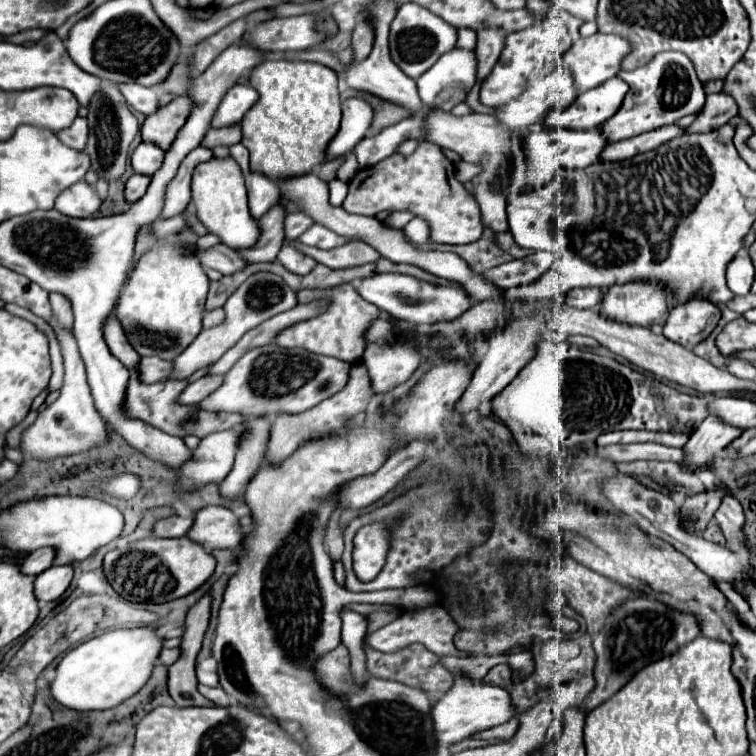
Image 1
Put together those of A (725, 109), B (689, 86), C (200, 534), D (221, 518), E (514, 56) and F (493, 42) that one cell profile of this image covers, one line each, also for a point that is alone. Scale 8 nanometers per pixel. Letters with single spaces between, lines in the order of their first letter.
A
B
C D
E
F

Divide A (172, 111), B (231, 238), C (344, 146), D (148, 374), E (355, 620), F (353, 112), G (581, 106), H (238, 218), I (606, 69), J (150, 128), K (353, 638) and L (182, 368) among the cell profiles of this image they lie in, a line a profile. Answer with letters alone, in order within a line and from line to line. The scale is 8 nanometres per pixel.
A J
B H
C F
D
E K
G
I
L

